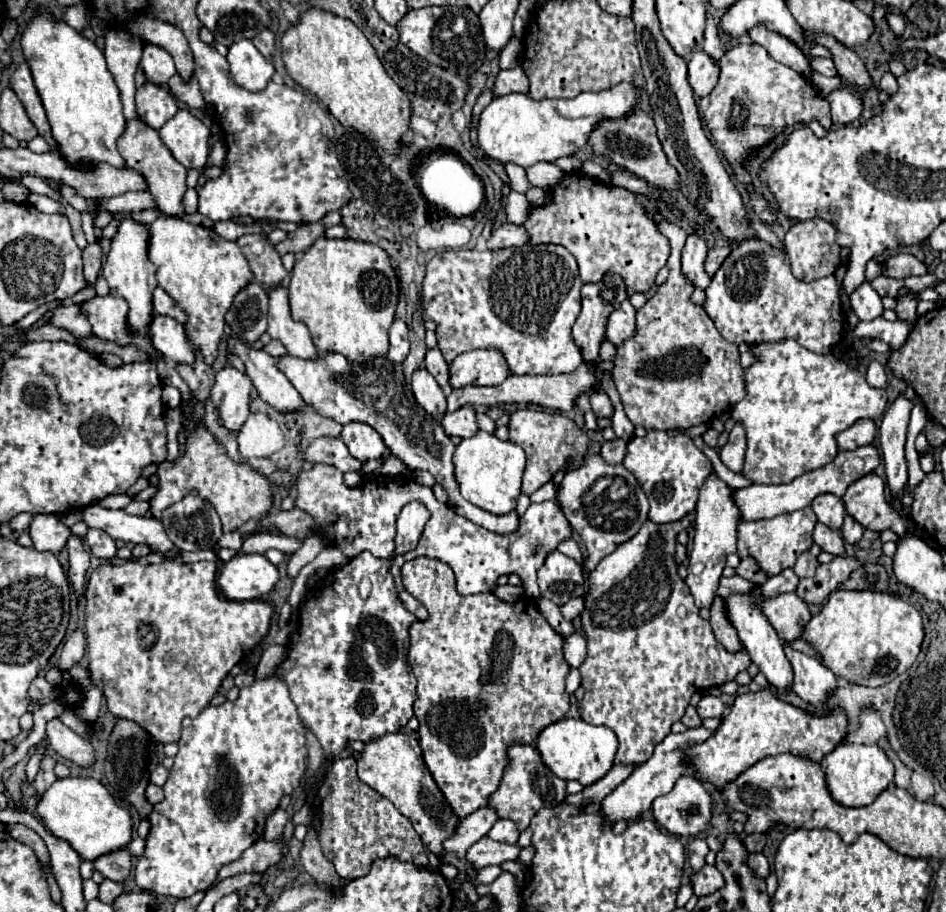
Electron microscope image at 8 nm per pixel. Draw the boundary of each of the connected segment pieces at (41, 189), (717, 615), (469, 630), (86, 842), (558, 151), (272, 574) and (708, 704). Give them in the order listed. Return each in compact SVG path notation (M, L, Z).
M25 176L21 180L21 183L24 184L24 186L26 186L31 193L46 195L60 202L65 201L58 190L54 188L52 190L47 181L40 177Z
M716 596L712 606L710 606L710 626L714 630L714 636L724 644L726 650L738 652L738 648L742 644L740 644L740 638L736 634L736 628L730 624L730 620L726 616L726 604L720 596Z
M418 556L414 560L408 560L402 566L402 582L404 582L404 588L414 598L418 598L424 604L424 608L428 610L428 618L426 620L416 620L410 626L410 648L408 648L408 664L412 666L412 672L416 676L416 680L418 680L418 688L416 688L418 696L414 700L414 716L420 722L420 726L418 726L418 736L420 736L418 742L420 742L420 748L422 748L422 754L424 754L424 762L430 768L438 788L442 790L442 794L446 796L450 806L454 808L456 816L458 818L466 818L474 810L486 806L488 798L498 790L502 774L504 774L504 768L508 766L508 748L512 744L534 744L534 740L536 740L536 736L538 736L538 732L542 728L546 728L548 724L558 722L558 720L562 720L566 716L566 712L570 708L570 696L564 690L564 680L566 680L566 676L570 672L570 666L564 660L564 642L566 642L566 638L560 636L558 632L554 632L554 628L540 614L534 598L530 598L530 596L518 598L516 602L504 602L504 600L500 600L492 592L460 596L458 590L456 590L454 572L442 560L434 560L434 558L426 558L426 556Z
M64 778L64 780L56 780L40 798L38 802L38 816L46 822L48 830L60 838L66 840L84 860L96 860L98 856L110 854L114 850L122 850L130 846L132 840L132 814L128 812L128 808L122 808L116 798L106 790L106 786L102 786L98 780L94 778Z
M618 84L618 88L604 92L582 92L576 98L552 98L552 100L532 100L526 94L508 94L490 102L482 112L478 126L480 148L500 160L514 162L522 168L530 168L536 162L554 162L562 156L576 154L586 146L586 136L602 118L626 116L630 108L640 102L640 88L632 84Z
M246 554L222 564L218 588L228 600L258 600L270 594L278 580L278 568L264 554Z
M704 694L702 700L698 702L696 710L698 710L700 718L720 718L724 714L724 702L716 696Z

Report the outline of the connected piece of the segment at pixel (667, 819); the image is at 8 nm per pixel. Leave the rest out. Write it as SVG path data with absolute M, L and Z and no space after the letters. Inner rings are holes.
M680 776L668 794L654 800L652 812L656 822L670 834L698 836L710 824L712 800L702 782L698 782L694 776ZM688 808L696 808L698 814L692 818L684 818L682 810Z

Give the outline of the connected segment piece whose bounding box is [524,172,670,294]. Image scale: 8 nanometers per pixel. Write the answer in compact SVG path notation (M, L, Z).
M570 172L560 180L558 186L552 188L552 194L554 198L544 206L534 208L524 224L530 234L530 244L560 244L568 248L580 266L582 282L598 282L606 272L616 272L626 280L628 294L646 292L654 284L658 270L670 256L670 246L658 228L654 228L654 220L650 220L646 208L632 192L626 188L606 186L594 178L584 176L582 172Z

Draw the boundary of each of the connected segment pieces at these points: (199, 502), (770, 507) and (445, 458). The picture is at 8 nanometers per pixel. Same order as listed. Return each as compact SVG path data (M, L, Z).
M190 492L168 508L162 516L162 524L178 550L212 550L222 536L218 514L196 492Z
M866 444L866 446L860 446L860 448L856 448L852 452L838 452L834 462L830 462L826 468L820 468L818 472L806 472L806 476L798 476L788 484L752 484L752 486L746 486L746 488L738 488L738 490L734 490L734 502L736 502L736 506L740 510L740 518L744 522L752 522L752 520L762 520L762 518L774 518L778 514L788 514L788 512L806 508L810 504L810 500L814 500L816 496L820 496L824 492L842 496L846 492L846 488L854 480L860 478L856 474L844 474L842 472L842 464L846 460L852 460L852 458L862 458L864 460L862 474L874 472L876 466L878 466L878 460L880 460L878 450L872 444Z
M320 354L322 360L294 360L292 356L278 358L278 368L288 376L294 388L300 392L304 402L312 404L318 414L332 418L338 424L364 422L370 424L386 442L396 458L400 458L410 470L428 470L438 484L448 492L448 504L464 518L484 526L497 534L509 534L518 528L518 514L510 512L504 516L494 516L474 504L470 504L458 488L454 476L454 444L444 428L424 412L424 408L414 400L410 388L404 382L402 368L392 364L388 358L380 356L368 360L366 364L350 364L342 354Z

